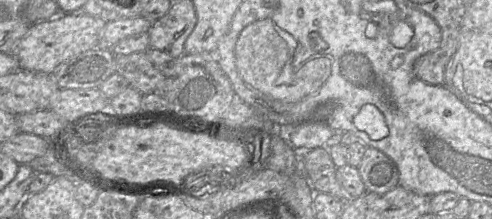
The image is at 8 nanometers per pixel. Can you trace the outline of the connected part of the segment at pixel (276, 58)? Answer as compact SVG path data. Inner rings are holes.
M266 18L240 32L234 54L238 73L247 84L276 100L296 102L316 93L330 76L332 61L322 54L323 49L325 43L319 32L307 34L297 45L290 34Z

